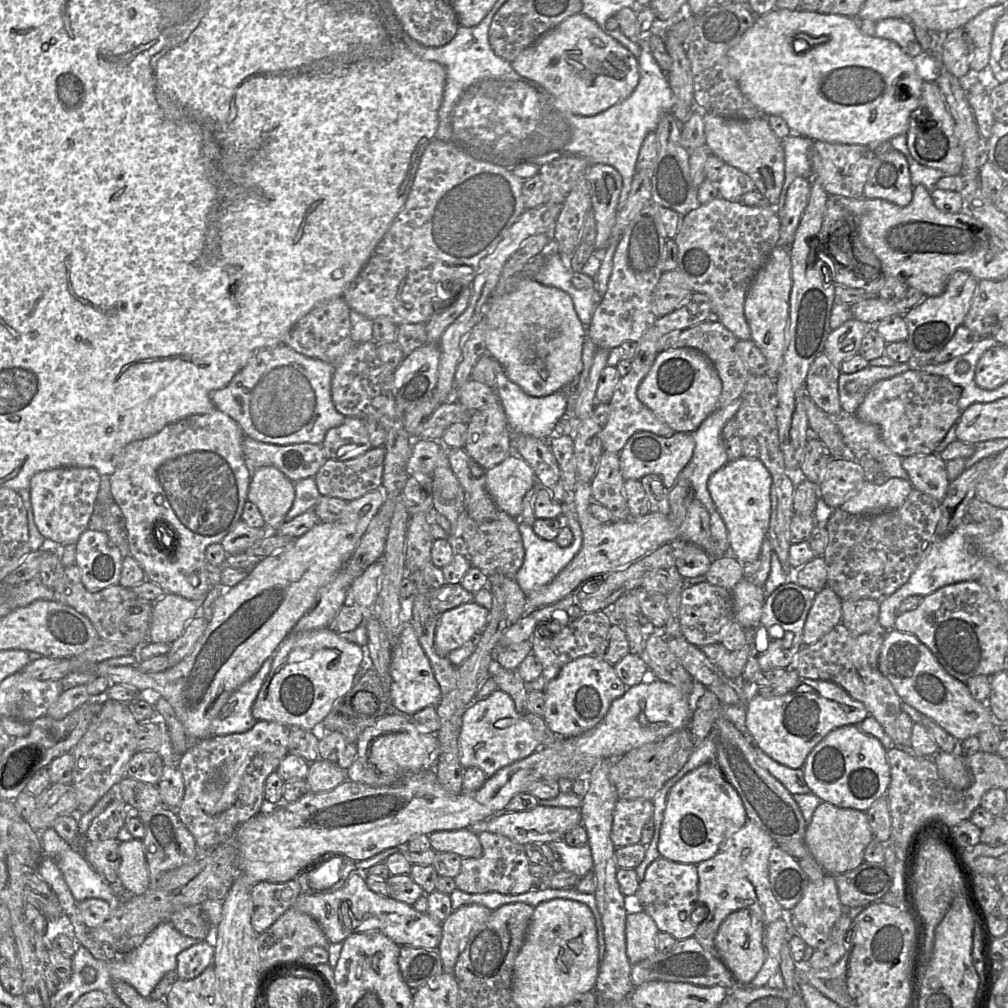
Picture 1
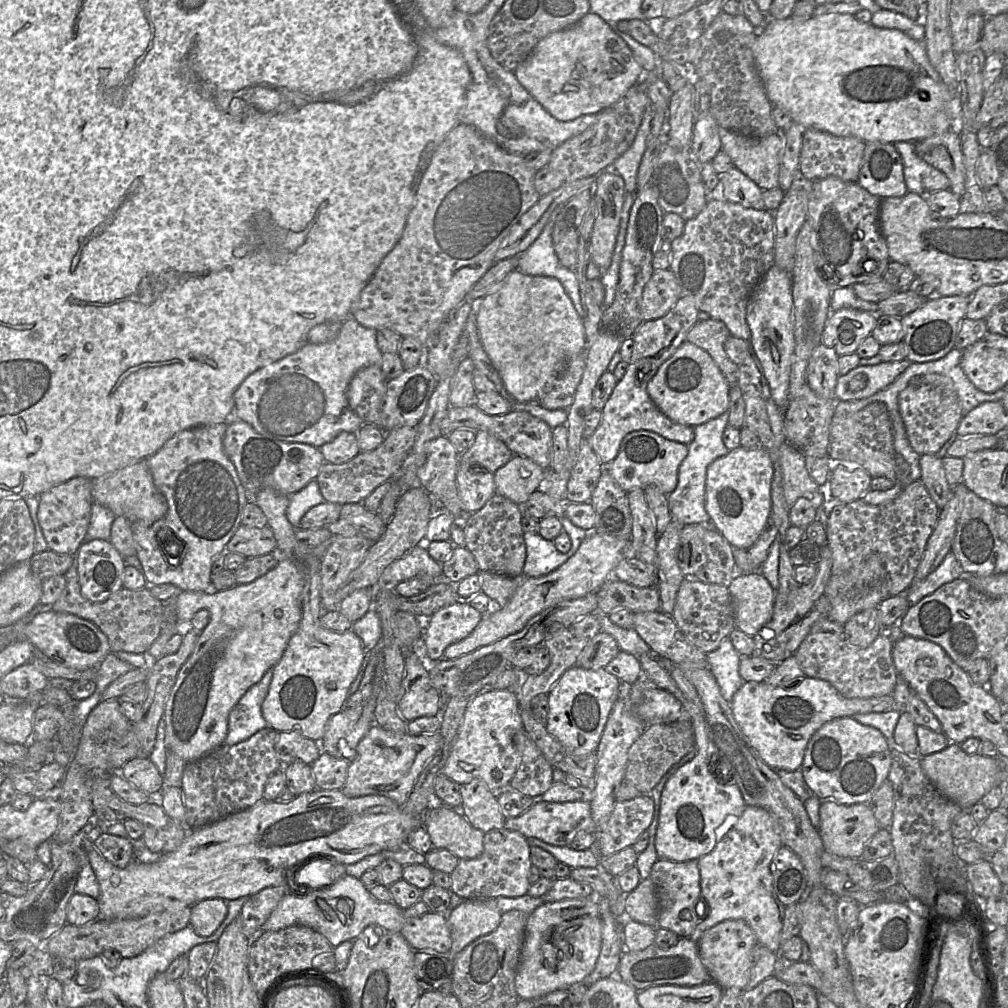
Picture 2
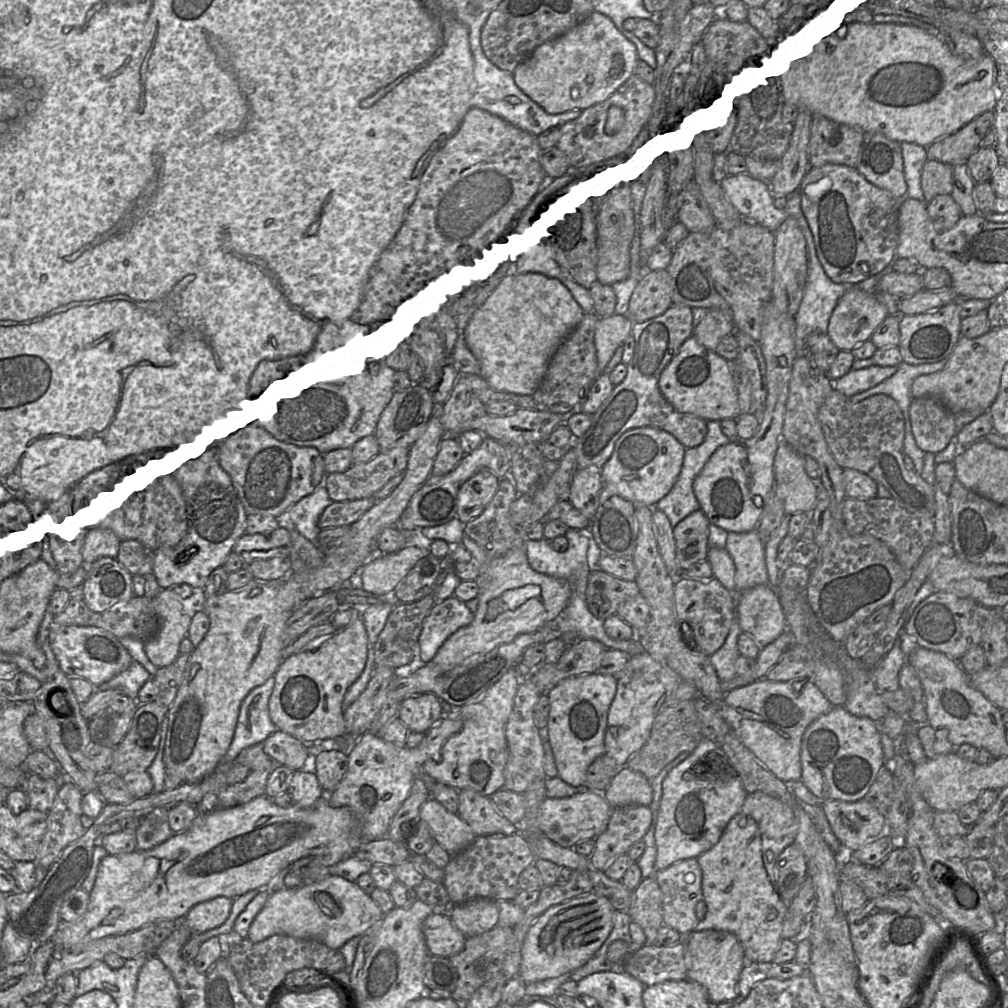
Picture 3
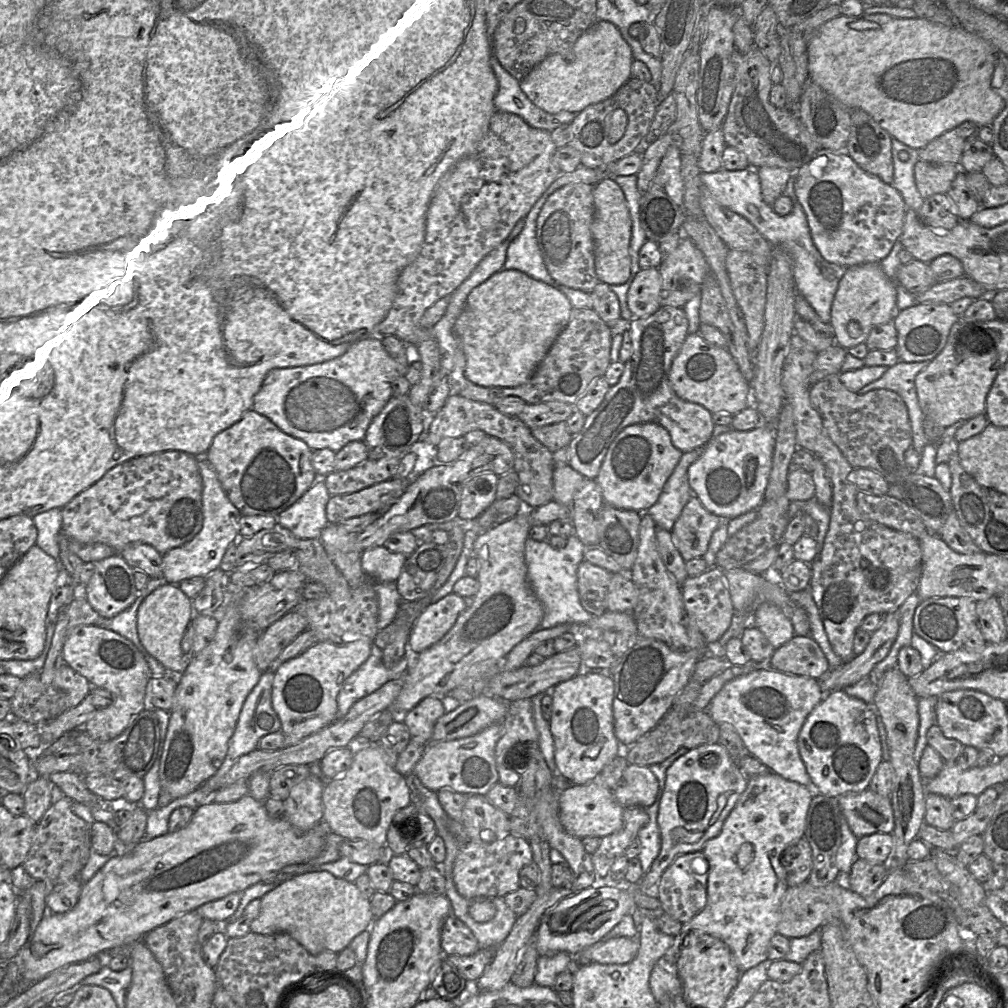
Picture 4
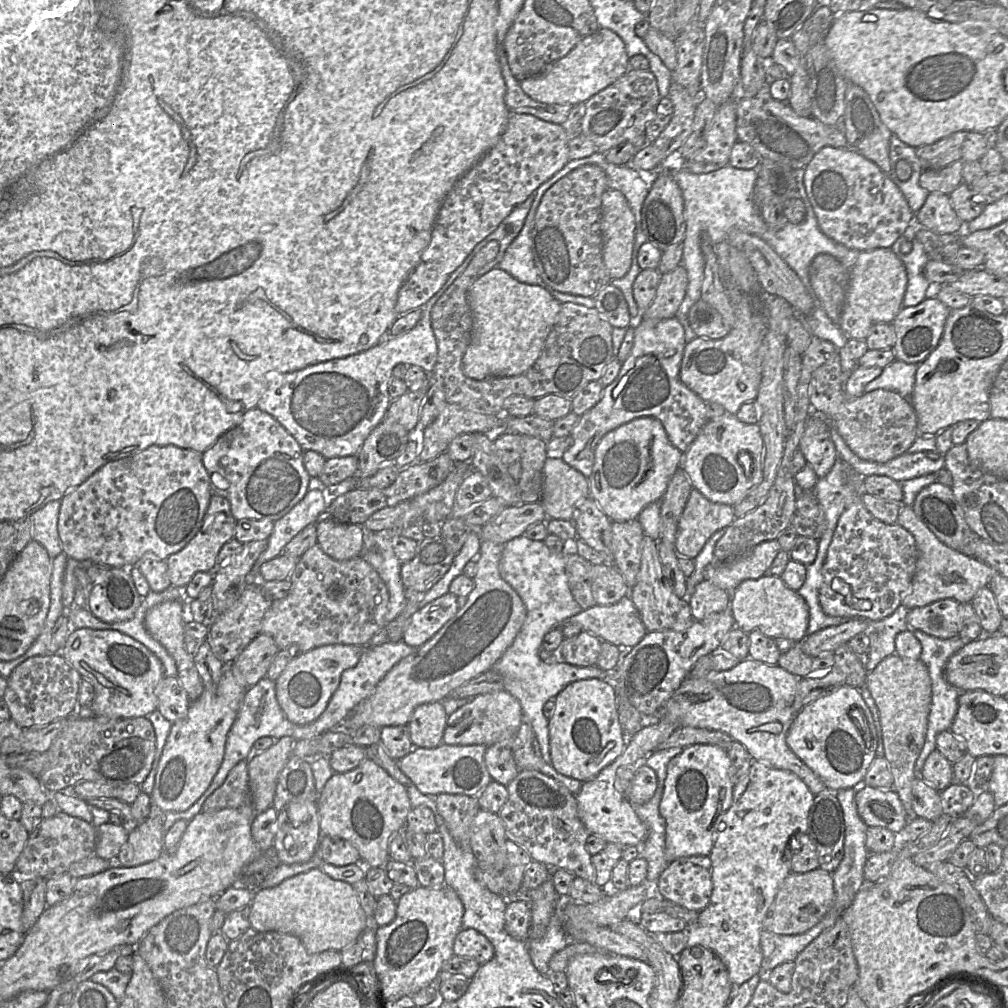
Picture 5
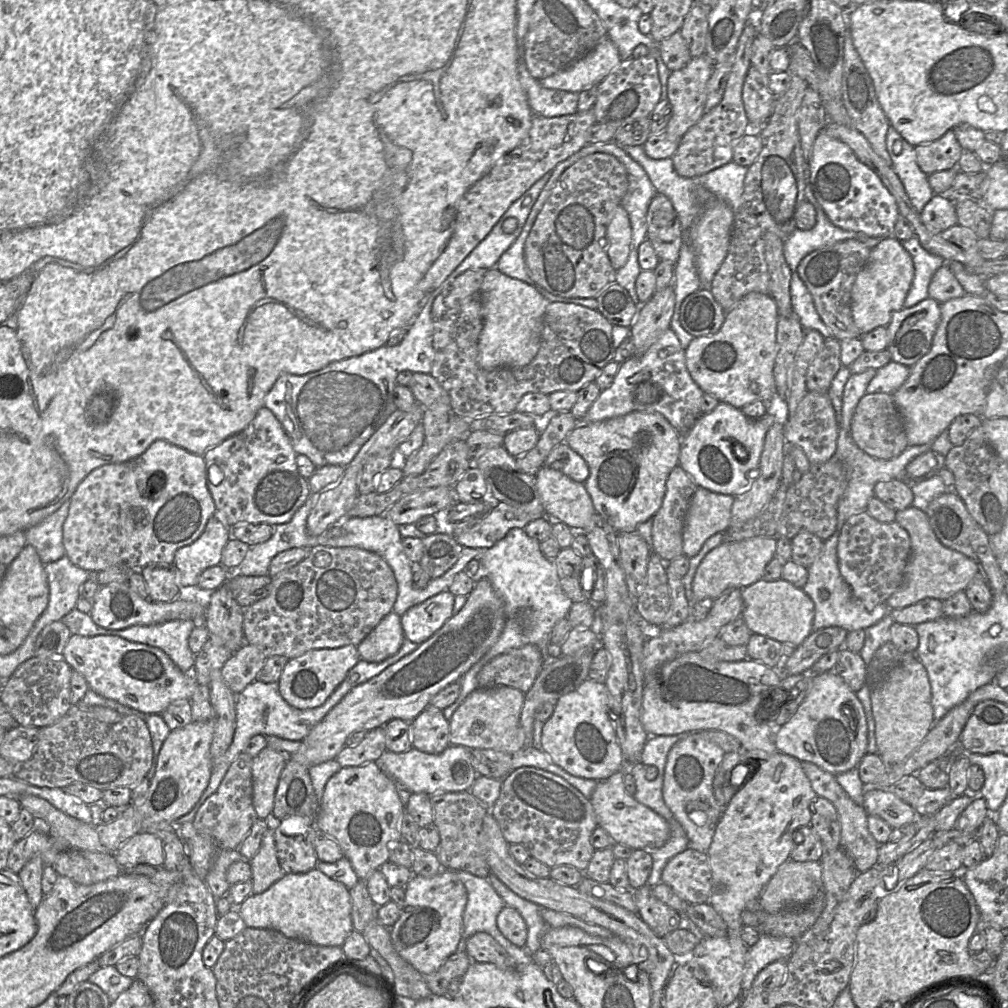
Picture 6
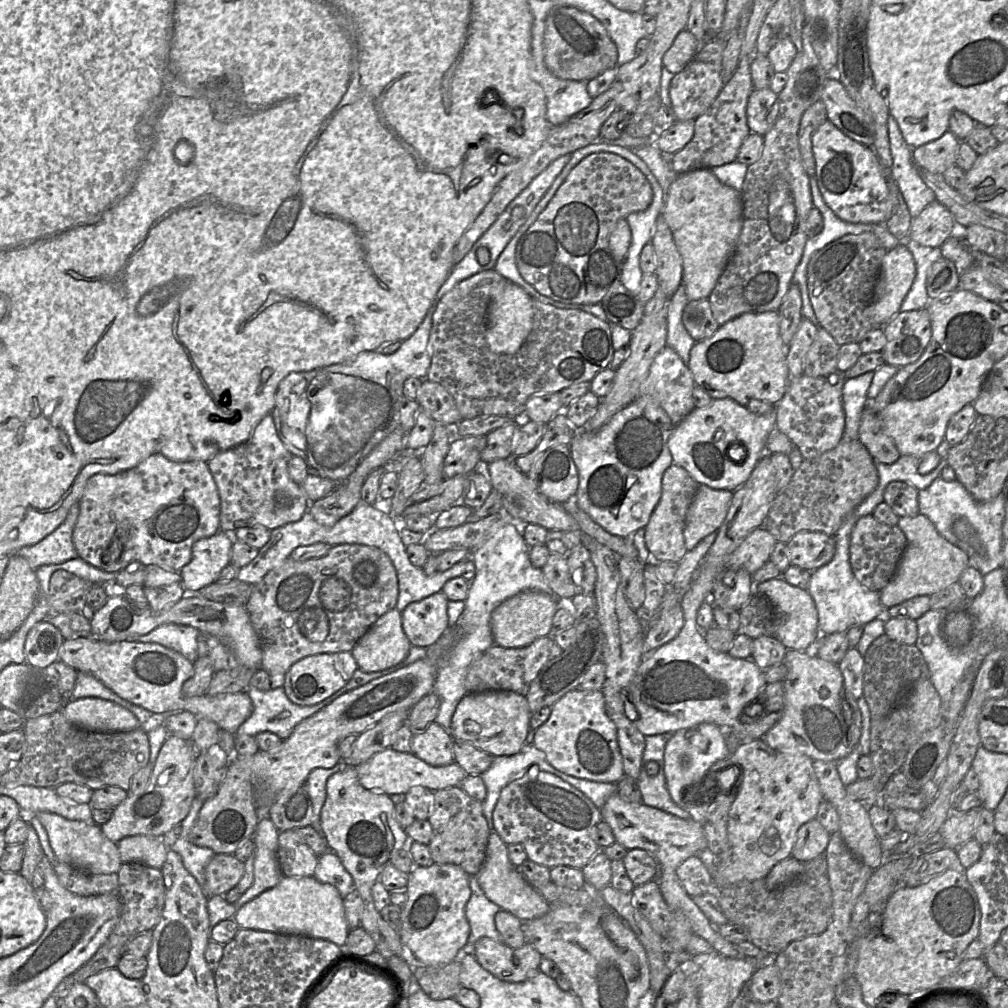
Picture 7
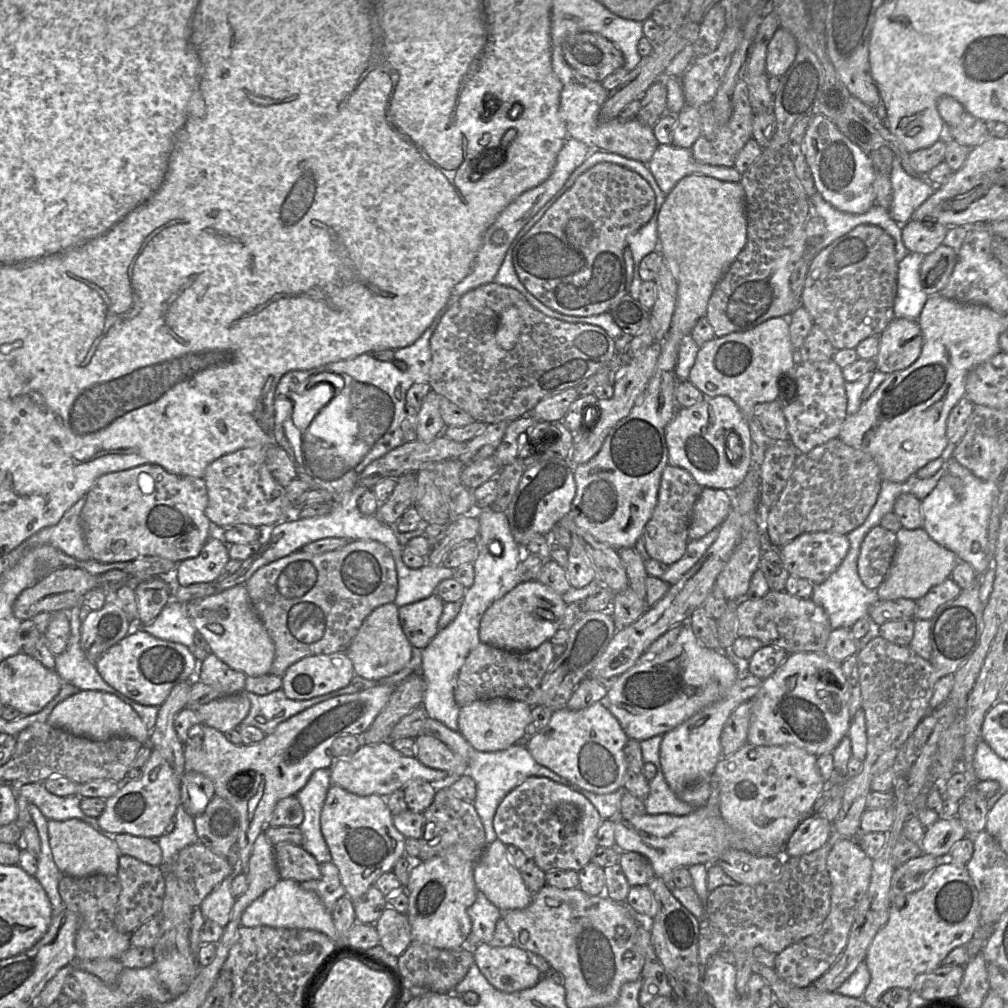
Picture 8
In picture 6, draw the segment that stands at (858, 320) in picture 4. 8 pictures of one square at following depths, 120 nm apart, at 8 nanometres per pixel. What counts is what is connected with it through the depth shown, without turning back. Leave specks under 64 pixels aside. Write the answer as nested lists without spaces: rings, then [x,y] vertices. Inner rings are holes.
[[[884,238],[871,249],[868,261],[857,274],[851,290],[852,318],[861,336],[877,327],[887,326],[894,313],[904,308],[914,274],[912,257],[898,239]]]

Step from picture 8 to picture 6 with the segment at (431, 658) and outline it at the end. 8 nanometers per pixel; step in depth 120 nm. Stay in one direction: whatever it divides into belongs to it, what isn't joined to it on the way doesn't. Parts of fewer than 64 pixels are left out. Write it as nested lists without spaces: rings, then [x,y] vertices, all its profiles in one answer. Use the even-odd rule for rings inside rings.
[[[513,528],[491,548],[479,556],[481,575],[491,583],[496,593],[503,599],[506,624],[498,641],[475,663],[458,681],[460,693],[457,700],[442,710],[447,721],[466,697],[478,688],[477,675],[482,667],[499,654],[527,644],[536,645],[542,655],[543,666],[555,658],[547,653],[549,634],[555,624],[567,617],[572,601],[562,590],[556,565],[541,552],[539,541],[529,537],[523,529]],[[523,615],[527,618],[523,618]]]

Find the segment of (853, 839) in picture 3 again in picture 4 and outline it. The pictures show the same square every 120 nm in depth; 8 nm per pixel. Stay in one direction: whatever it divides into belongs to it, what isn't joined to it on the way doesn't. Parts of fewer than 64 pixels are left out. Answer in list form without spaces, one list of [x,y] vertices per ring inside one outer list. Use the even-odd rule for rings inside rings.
[[[869,789],[846,793],[837,797],[841,812],[850,829],[860,839],[874,833],[891,834],[894,816],[890,797],[884,797]]]

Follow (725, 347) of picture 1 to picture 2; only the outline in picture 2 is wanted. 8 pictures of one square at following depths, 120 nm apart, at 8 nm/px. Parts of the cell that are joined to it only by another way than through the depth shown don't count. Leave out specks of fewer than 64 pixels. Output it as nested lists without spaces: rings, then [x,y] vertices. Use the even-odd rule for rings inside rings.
[[[709,318],[698,321],[688,332],[686,341],[705,350],[717,364],[730,388],[738,386],[739,366],[726,354],[724,344],[729,329],[720,320]]]

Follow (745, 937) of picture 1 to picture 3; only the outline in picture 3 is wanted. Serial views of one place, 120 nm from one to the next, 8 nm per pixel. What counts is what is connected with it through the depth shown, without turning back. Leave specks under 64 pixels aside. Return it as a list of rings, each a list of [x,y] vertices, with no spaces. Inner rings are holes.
[[[704,930],[696,933],[691,931],[686,940],[681,942],[685,947],[684,961],[687,979],[699,983],[706,989],[713,1006],[732,1000],[746,963],[743,948],[737,937],[721,930]]]

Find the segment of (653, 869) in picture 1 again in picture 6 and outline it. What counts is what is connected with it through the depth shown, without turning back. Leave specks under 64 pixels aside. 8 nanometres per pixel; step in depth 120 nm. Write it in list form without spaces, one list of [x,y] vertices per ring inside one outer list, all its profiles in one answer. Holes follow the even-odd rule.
[[[687,848],[674,856],[663,868],[661,882],[688,904],[707,903],[712,887],[707,851]]]

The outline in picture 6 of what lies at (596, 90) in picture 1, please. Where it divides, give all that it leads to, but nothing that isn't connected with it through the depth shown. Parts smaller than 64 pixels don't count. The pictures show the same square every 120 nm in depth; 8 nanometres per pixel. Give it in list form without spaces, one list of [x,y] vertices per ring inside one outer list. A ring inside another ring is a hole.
[[[605,37],[584,57],[539,82],[547,89],[580,93],[597,86],[621,61],[615,44]]]

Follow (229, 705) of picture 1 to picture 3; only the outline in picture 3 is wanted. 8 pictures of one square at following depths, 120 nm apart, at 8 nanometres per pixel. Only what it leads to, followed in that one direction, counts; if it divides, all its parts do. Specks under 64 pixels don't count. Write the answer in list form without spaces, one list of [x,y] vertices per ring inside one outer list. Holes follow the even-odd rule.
[[[274,676],[253,688],[241,703],[231,744],[222,763],[231,763],[245,748],[261,744],[278,728],[269,716],[268,703],[274,686]]]

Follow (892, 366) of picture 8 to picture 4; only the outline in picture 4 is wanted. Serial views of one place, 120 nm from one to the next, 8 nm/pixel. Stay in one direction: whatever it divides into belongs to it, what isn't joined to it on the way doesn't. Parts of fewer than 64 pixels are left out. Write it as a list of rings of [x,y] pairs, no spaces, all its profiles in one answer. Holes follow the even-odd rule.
[[[915,303],[895,313],[893,324],[897,331],[896,351],[901,361],[922,362],[933,360],[945,347],[951,327],[960,317],[949,304]]]

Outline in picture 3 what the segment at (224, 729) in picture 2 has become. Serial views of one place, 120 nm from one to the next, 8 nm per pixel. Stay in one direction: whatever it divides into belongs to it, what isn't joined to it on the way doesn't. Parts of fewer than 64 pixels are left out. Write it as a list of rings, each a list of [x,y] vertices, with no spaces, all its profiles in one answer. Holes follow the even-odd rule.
[[[253,579],[241,589],[226,590],[205,598],[203,610],[209,617],[209,629],[190,653],[181,684],[167,713],[163,760],[166,773],[178,777],[182,783],[200,782],[216,770],[233,739],[242,701],[253,688],[274,676],[281,664],[282,651],[287,647],[283,645],[282,634],[292,613],[278,604],[278,593],[284,580]]]

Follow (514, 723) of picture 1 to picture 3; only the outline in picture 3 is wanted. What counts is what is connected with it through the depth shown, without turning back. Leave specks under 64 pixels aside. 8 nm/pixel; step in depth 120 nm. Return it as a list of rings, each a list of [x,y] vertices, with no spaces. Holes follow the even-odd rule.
[[[517,664],[509,668],[478,701],[455,708],[454,715],[445,715],[459,717],[462,728],[446,740],[438,757],[432,757],[423,764],[421,773],[456,790],[469,788],[484,796],[491,796],[504,788],[508,759],[505,727],[521,680]]]

